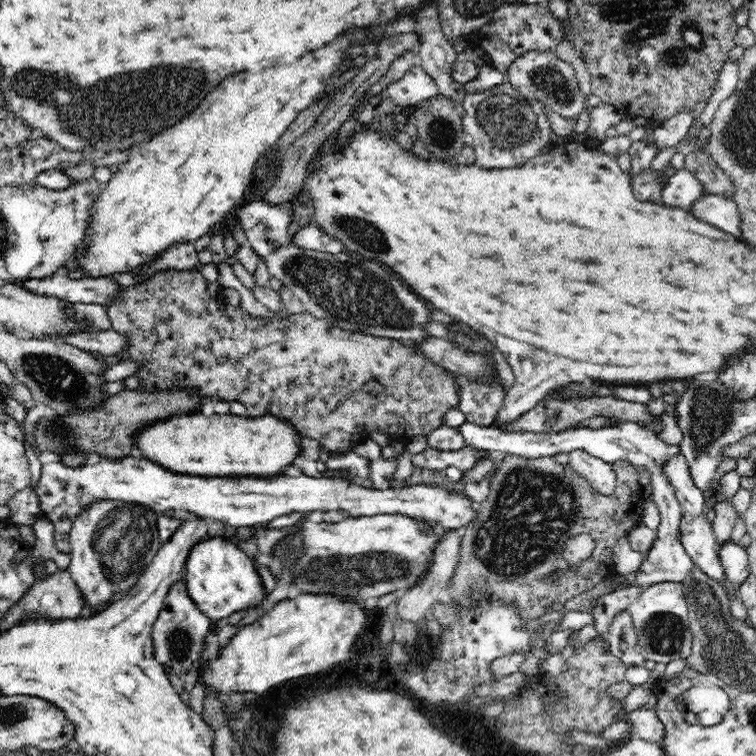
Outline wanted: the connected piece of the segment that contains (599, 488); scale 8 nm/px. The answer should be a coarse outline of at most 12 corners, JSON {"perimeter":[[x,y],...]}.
{"perimeter":[[585,450],[569,452],[569,465],[604,496],[617,486],[612,463]]}

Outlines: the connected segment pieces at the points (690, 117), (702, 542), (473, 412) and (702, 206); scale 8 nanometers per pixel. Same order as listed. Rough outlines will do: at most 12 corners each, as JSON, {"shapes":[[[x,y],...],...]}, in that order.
{"shapes":[[[682,111],[654,128],[659,152],[687,136],[694,112]],[[680,452],[661,472],[681,507],[680,538],[694,565],[729,587],[733,618],[747,608],[729,586],[704,498]],[[455,373],[466,422],[494,424],[507,390]],[[708,194],[689,210],[737,237],[740,211],[732,199]]]}

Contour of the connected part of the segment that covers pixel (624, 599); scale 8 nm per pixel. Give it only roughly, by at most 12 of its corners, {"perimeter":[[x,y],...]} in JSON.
{"perimeter":[[624,586],[588,610],[604,637],[620,611],[631,609],[644,588]]}

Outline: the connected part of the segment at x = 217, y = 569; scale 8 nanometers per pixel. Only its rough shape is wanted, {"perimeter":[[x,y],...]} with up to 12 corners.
{"perimeter":[[224,537],[191,549],[182,575],[213,622],[267,593],[252,559]]}

